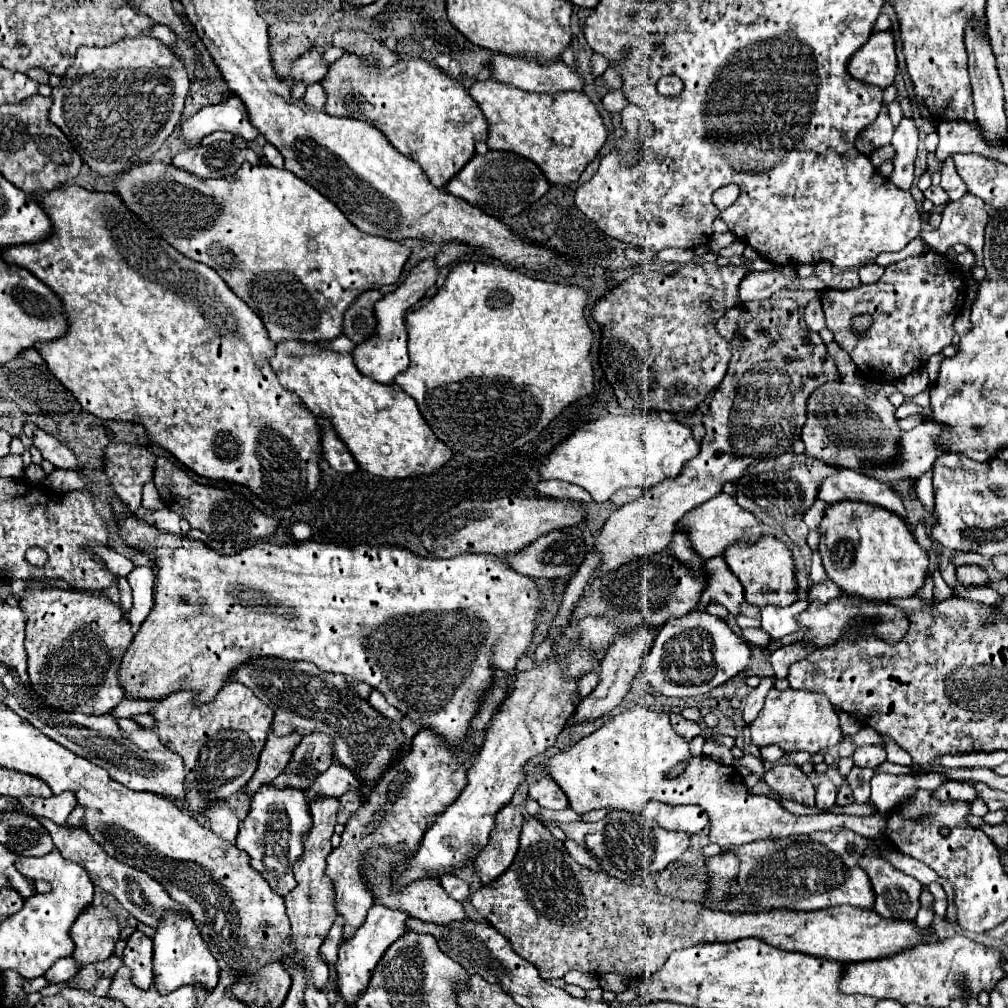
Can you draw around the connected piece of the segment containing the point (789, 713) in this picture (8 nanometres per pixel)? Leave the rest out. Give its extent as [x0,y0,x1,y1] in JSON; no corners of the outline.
[749,688,843,754]

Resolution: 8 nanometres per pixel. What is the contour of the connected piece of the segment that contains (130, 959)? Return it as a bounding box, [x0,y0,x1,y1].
[123,930,153,990]

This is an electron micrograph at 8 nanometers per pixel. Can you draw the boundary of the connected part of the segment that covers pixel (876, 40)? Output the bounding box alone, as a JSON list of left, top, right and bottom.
[849,30,897,88]

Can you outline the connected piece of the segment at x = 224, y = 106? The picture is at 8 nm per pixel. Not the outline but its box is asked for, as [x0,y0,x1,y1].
[179,96,259,146]

